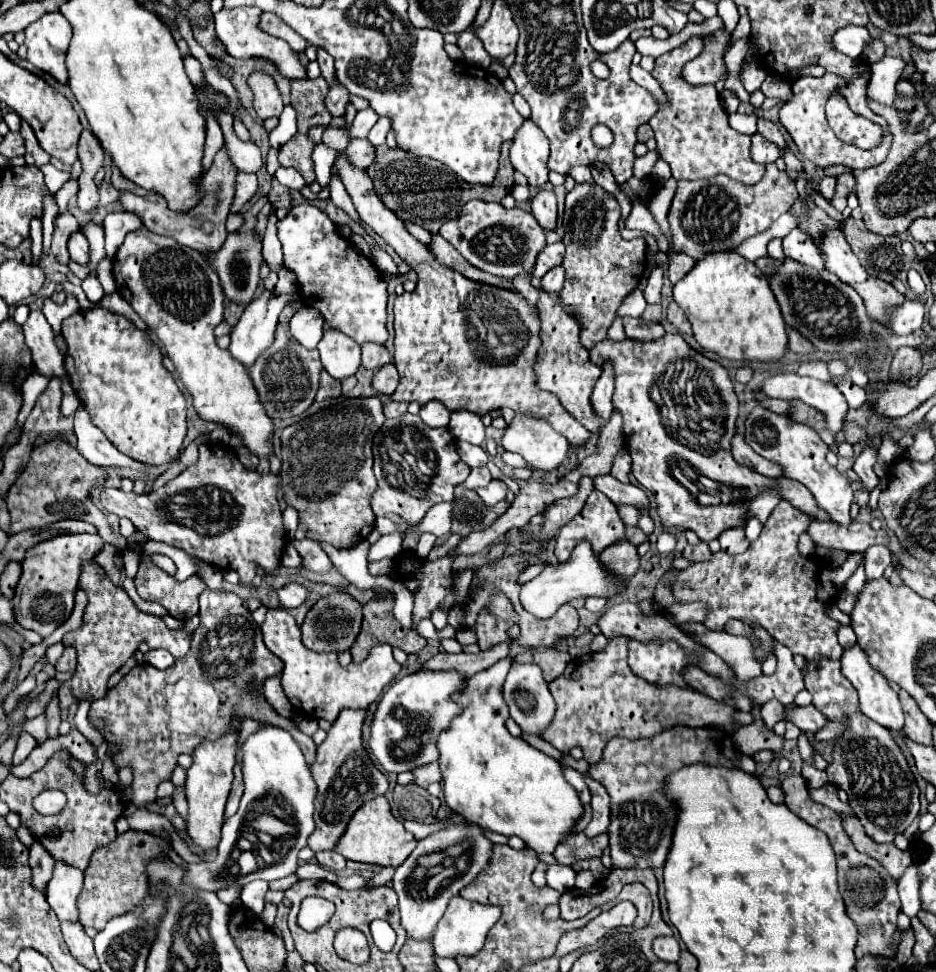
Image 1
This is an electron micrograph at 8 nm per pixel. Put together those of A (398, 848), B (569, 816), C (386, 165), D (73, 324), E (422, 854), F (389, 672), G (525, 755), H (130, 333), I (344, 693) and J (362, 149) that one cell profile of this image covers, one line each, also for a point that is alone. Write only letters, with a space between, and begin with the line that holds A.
A
B G
C
D H
E
F I
J

